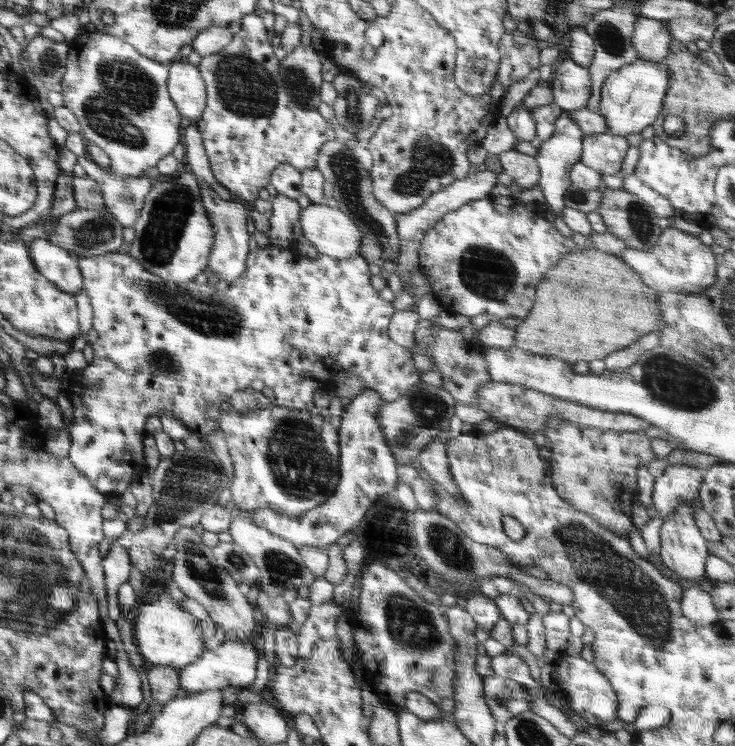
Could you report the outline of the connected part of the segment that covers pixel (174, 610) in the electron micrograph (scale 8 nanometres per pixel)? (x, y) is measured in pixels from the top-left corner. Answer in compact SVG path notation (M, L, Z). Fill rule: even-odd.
M162 593L153 603L139 605L134 620L134 640L148 666L170 665L179 668L188 666L196 662L207 650L198 619L188 613L180 605L180 601L168 593Z

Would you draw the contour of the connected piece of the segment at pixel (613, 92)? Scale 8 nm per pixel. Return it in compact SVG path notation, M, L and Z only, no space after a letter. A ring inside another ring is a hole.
M636 59L611 72L601 89L600 114L606 117L608 133L625 137L640 133L650 126L662 111L666 92L669 90L670 69L665 64L658 65L652 59Z

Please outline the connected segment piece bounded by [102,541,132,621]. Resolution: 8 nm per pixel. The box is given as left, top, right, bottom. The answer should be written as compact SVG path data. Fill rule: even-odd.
M118 541L111 542L108 554L104 556L102 564L107 587L109 616L112 620L117 621L119 616L118 589L121 584L129 582L130 570L132 570L132 562L130 562L127 548L120 545Z

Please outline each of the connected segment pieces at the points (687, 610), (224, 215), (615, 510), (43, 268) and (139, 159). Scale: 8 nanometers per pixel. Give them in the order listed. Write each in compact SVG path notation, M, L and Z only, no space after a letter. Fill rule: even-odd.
M698 581L685 586L680 602L681 613L694 625L711 627L718 622L716 607L712 595L701 590L700 584Z
M202 182L200 184L200 193L202 193L202 203L208 211L208 217L212 221L214 229L215 242L208 256L208 267L212 270L218 279L226 280L228 284L234 283L246 269L246 259L249 253L250 232L248 231L248 215L250 211L244 205L235 201L222 200L210 184Z
M552 416L546 424L543 434L546 441L552 443L551 480L558 496L566 500L573 508L590 514L598 523L629 539L630 530L635 528L631 517L632 498L638 493L637 469L640 464L647 466L656 459L651 450L651 440L640 431L617 432L606 431L596 427L578 426L562 418Z
M42 237L31 242L30 257L42 276L60 290L73 296L82 290L83 276L79 263L66 249Z
M91 29L80 33L67 46L67 63L61 80L64 107L76 115L80 133L87 142L99 146L110 157L107 168L110 173L120 177L141 177L162 157L172 153L180 142L183 119L167 90L169 65L146 58L120 38Z

